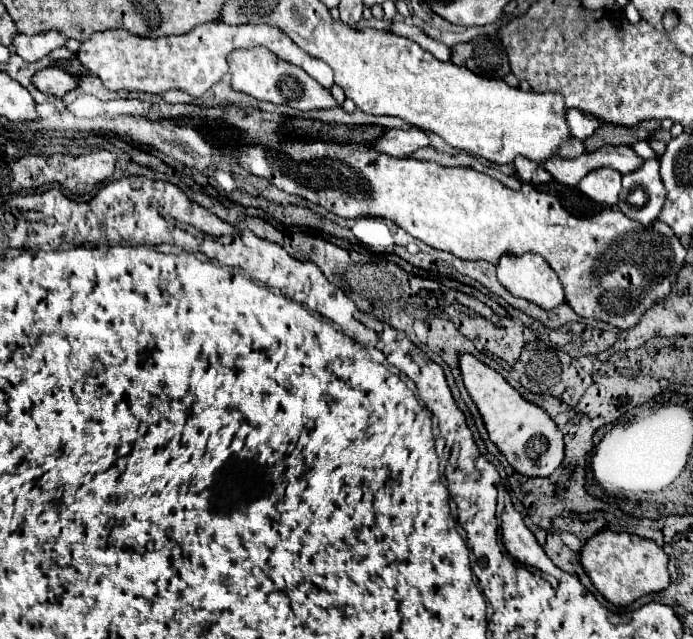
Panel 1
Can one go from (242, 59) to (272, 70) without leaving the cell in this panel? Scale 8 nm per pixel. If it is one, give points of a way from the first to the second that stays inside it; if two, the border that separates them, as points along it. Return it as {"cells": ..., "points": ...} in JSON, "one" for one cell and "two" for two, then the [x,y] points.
{"cells":"one","points":[[257,70]]}

